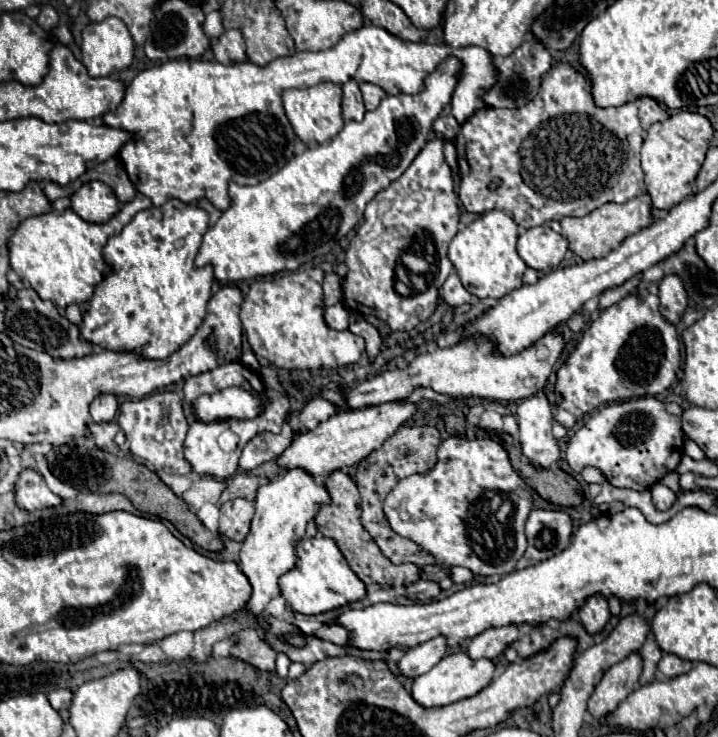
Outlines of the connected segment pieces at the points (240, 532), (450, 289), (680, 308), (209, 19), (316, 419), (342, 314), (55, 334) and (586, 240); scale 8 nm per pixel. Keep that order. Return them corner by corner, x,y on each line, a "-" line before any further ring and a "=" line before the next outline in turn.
233,499
221,505
219,533
233,541
243,541
249,533
249,523
255,515
255,507
247,499
=
451,273
451,275
447,277
447,281
443,283
443,287
441,287
441,297
443,297
445,303
451,305
451,307
465,305
465,303
471,301
471,293
461,285
461,281
459,281
459,277
457,277
455,273
=
671,273
663,277
663,281
659,283
659,301
661,301
661,307
659,307
661,315
665,315
665,319
677,325
687,307
687,293
683,289
679,275
=
211,11
205,15
205,23
203,23
205,35
209,35
211,39
219,37
223,33
223,25
221,25
221,15
217,11
=
317,397
317,399
309,401
301,411
291,413
289,425
295,433
305,433
305,431
315,429
321,421
327,421
329,417
333,417
339,411
343,411
339,405
335,405
323,397
=
337,303
333,307
325,309
325,321
331,329
335,331
345,331
349,325
349,317
347,317
347,309
343,303
=
21,289
15,301
11,299
7,301
11,303
11,307
7,309
5,315
5,333
15,343
35,351
45,351
51,357
61,357
61,359
73,359
93,353
95,345
81,337
81,325
69,323
63,315
59,315
57,307
51,301
43,301
33,289
=
639,195
621,205
605,203
603,207
599,207
597,211
591,211
589,215
585,215
581,219
565,217
561,221
561,235
569,241
569,249
575,255
579,255
583,261
589,261
589,259
599,259
599,257
609,255
613,249
617,249
621,245
621,241
625,237
641,231
649,223
651,223
651,197

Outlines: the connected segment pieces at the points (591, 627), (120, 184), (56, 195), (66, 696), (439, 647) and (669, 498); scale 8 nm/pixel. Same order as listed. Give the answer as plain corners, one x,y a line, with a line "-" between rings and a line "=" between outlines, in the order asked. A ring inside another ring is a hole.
605,597
589,599
589,603
585,603
585,607
581,607
581,611
579,611
579,619
581,619
581,623
583,623
587,633
595,635
595,633
603,631
603,627
611,619
611,613
609,613
=
117,157
105,161
103,165
97,165
97,167
89,169
87,179
81,177
79,181
85,183
85,181
95,181
95,179
107,183
109,187
113,187
113,191
117,193
117,199
119,199
121,203
127,203
127,201
131,201
131,199
137,195
135,185
129,181
127,171
125,171
123,163
121,163
=
47,183
45,187
43,187
43,193
47,195
47,199
53,203
53,201
57,201
57,199
61,199
61,197
69,197
71,193
75,191
75,187
73,189
69,189
69,187
59,187
59,185
55,185
55,183
=
55,689
55,691
50,691
47,694
47,698
55,711
65,711
71,705
73,693
69,689
=
429,639
429,643
423,643
421,647
413,647
413,651
405,651
397,667
403,677
415,679
427,673
433,665
437,665
445,653
447,653
445,639
=
657,483
655,487
651,487
651,493
653,493
653,505
659,511
667,511
675,501
675,493
669,487
665,487
663,483

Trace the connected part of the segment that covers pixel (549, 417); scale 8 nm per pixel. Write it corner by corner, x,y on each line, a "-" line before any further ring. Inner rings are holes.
533,395
517,407
519,441
525,457
543,469
553,469
561,459
559,441
553,437
553,413
545,395

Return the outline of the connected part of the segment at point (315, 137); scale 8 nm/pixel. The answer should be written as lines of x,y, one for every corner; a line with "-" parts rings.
319,83
307,89
287,89
283,93
283,107
293,125
293,131
305,143
325,143
343,129
341,87
335,83

